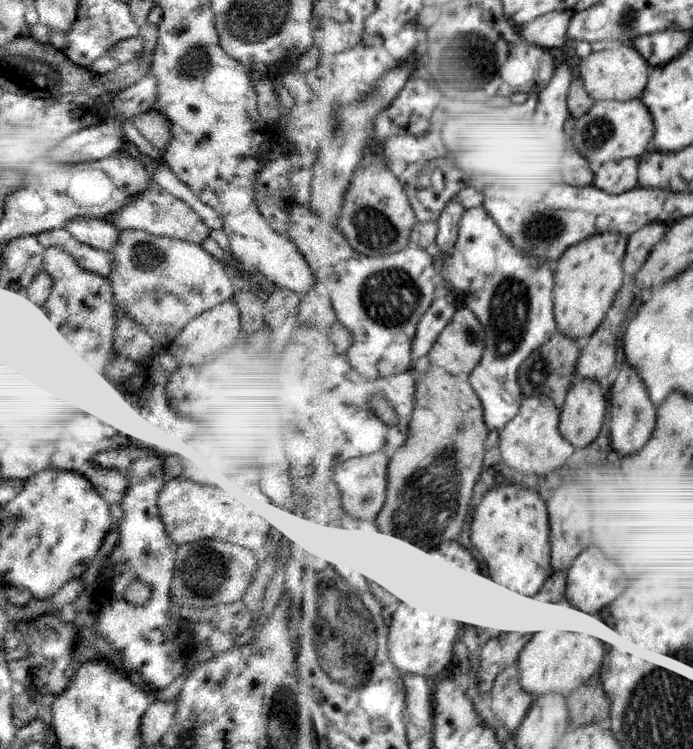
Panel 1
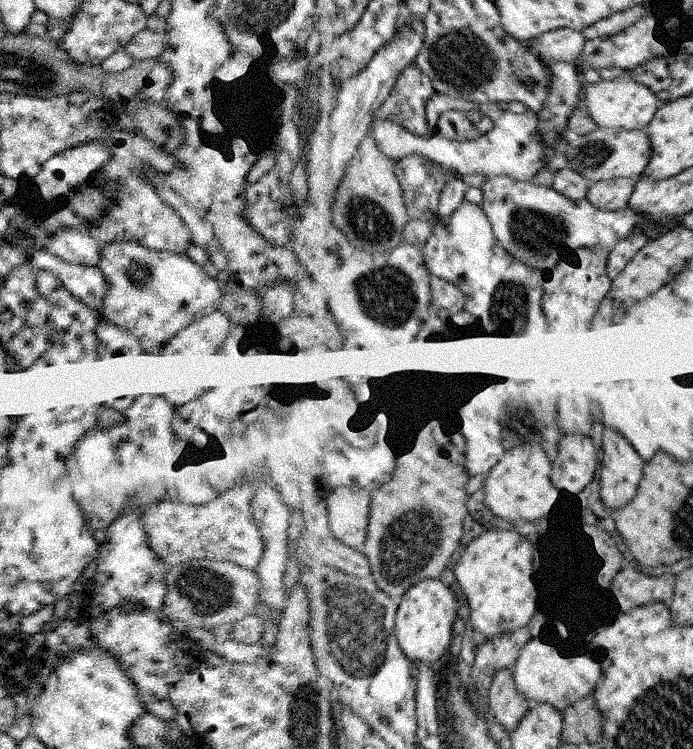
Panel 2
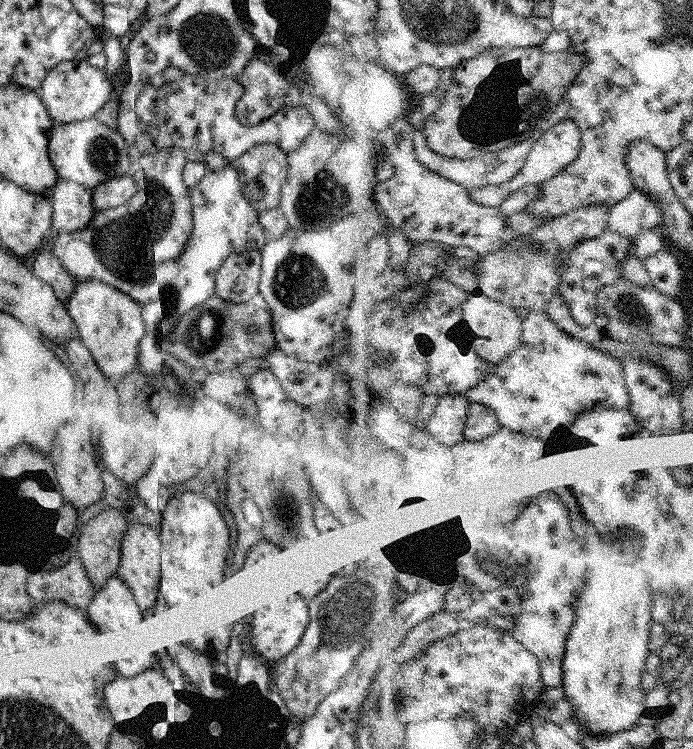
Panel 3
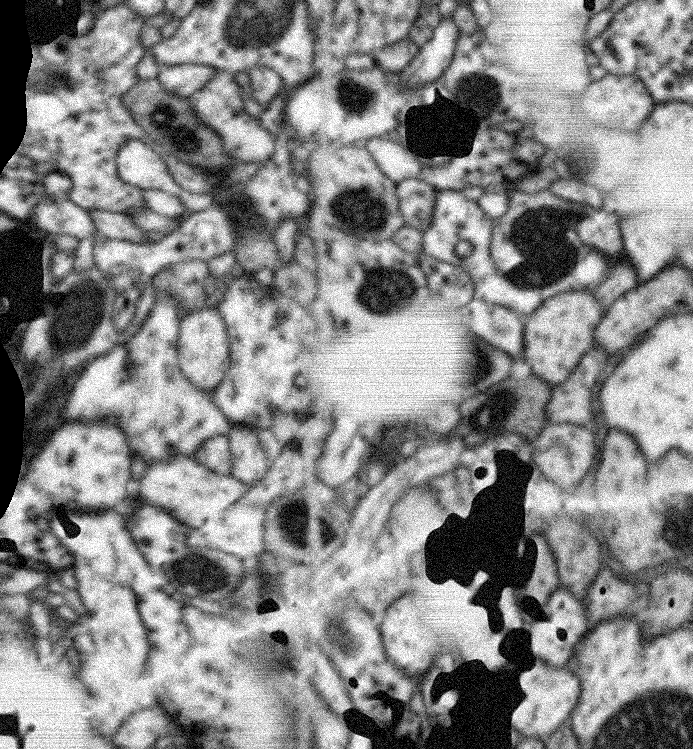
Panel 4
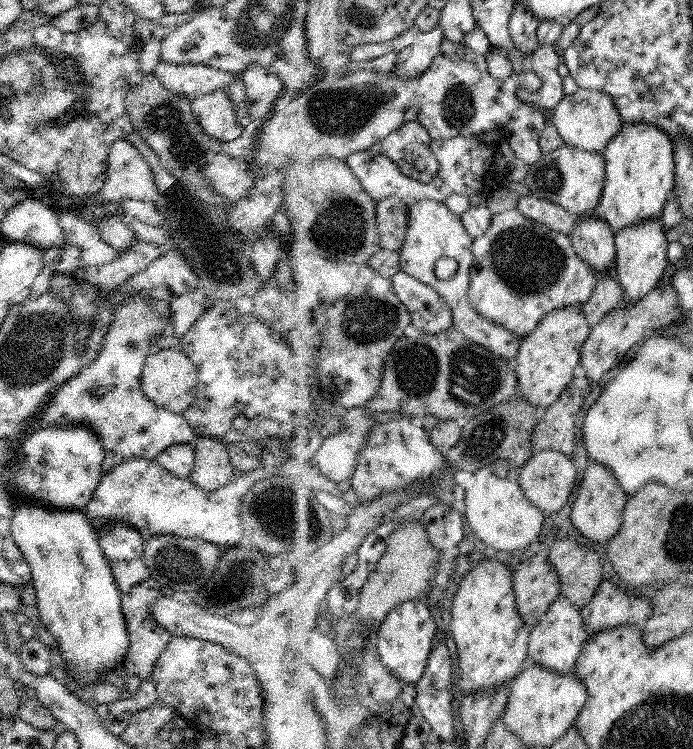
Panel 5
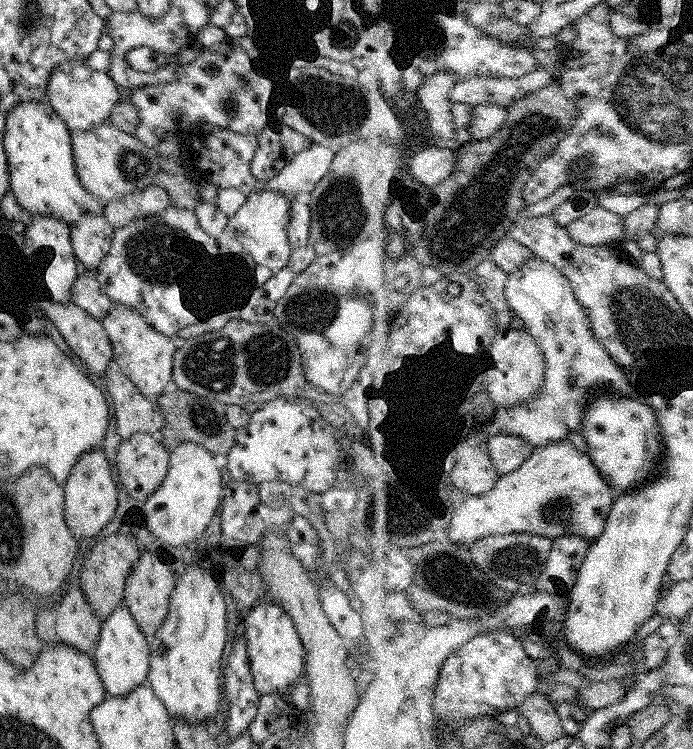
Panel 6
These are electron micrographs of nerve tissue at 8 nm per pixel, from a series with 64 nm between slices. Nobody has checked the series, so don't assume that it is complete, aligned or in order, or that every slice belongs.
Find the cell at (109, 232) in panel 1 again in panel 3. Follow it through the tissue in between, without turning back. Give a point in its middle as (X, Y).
(640, 213)

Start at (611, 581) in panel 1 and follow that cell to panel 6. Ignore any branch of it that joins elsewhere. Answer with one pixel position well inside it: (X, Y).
(122, 656)

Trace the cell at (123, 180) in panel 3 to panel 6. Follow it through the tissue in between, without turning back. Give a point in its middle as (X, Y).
(156, 200)

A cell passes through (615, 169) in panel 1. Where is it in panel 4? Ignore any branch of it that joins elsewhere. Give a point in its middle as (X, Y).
(598, 225)

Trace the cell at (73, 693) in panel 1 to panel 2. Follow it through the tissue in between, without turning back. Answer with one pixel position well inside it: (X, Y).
(76, 717)

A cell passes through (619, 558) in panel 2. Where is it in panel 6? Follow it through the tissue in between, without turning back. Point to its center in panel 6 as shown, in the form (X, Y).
(105, 574)

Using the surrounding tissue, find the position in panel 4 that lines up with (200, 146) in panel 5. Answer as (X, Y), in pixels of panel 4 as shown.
(203, 135)

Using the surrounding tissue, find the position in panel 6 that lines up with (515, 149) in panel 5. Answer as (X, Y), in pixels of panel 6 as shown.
(169, 135)

